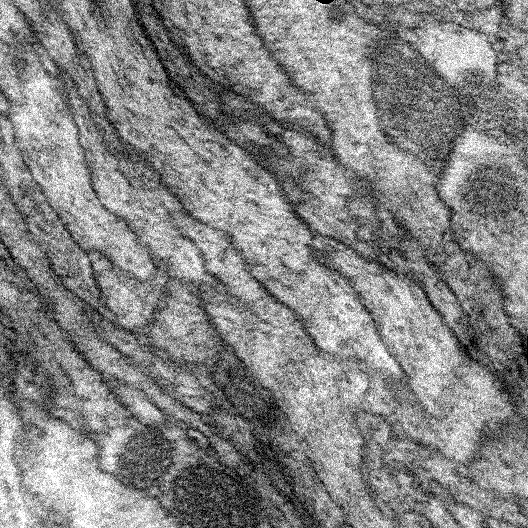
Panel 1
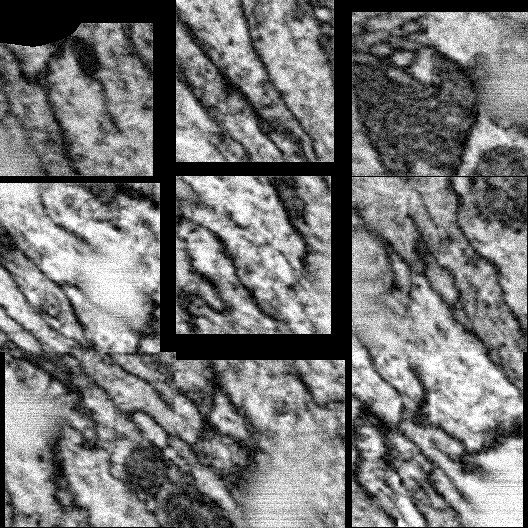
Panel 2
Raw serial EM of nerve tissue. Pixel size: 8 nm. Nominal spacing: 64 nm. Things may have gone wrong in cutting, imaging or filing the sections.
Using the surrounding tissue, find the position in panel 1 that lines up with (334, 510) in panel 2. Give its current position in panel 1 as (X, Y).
(352, 504)

